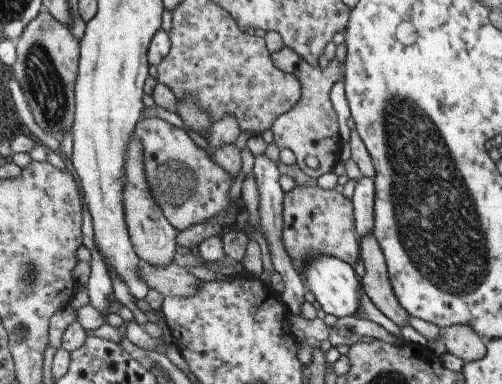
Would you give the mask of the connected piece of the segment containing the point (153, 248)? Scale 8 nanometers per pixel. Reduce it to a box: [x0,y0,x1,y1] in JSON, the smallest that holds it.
[123,134,180,267]

